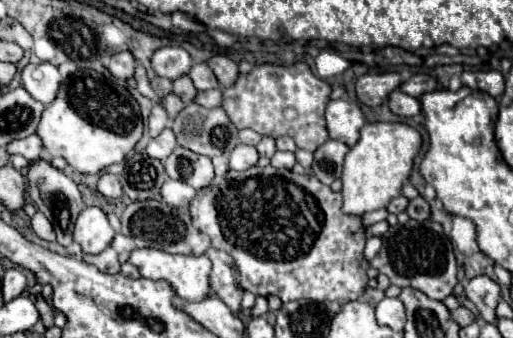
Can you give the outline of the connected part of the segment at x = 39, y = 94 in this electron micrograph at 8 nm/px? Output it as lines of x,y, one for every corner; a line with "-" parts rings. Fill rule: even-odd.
35,62
35,64
27,64
23,68
21,80
23,80
23,88
35,100
49,106
55,100
63,78
61,78
57,66
47,64
47,62

